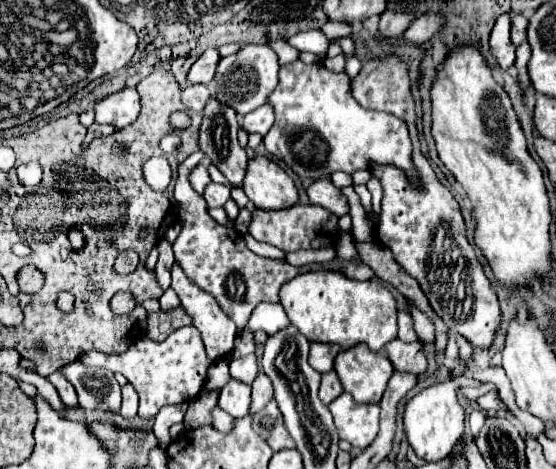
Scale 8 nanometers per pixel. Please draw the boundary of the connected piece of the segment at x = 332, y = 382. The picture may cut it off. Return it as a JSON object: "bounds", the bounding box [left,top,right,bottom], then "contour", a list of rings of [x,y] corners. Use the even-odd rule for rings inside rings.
{"bounds":[319,371,343,405],"contour":[[[327,371],[321,375],[321,387],[319,387],[319,397],[325,405],[329,405],[333,399],[337,399],[343,393],[341,381],[335,371]]]}

